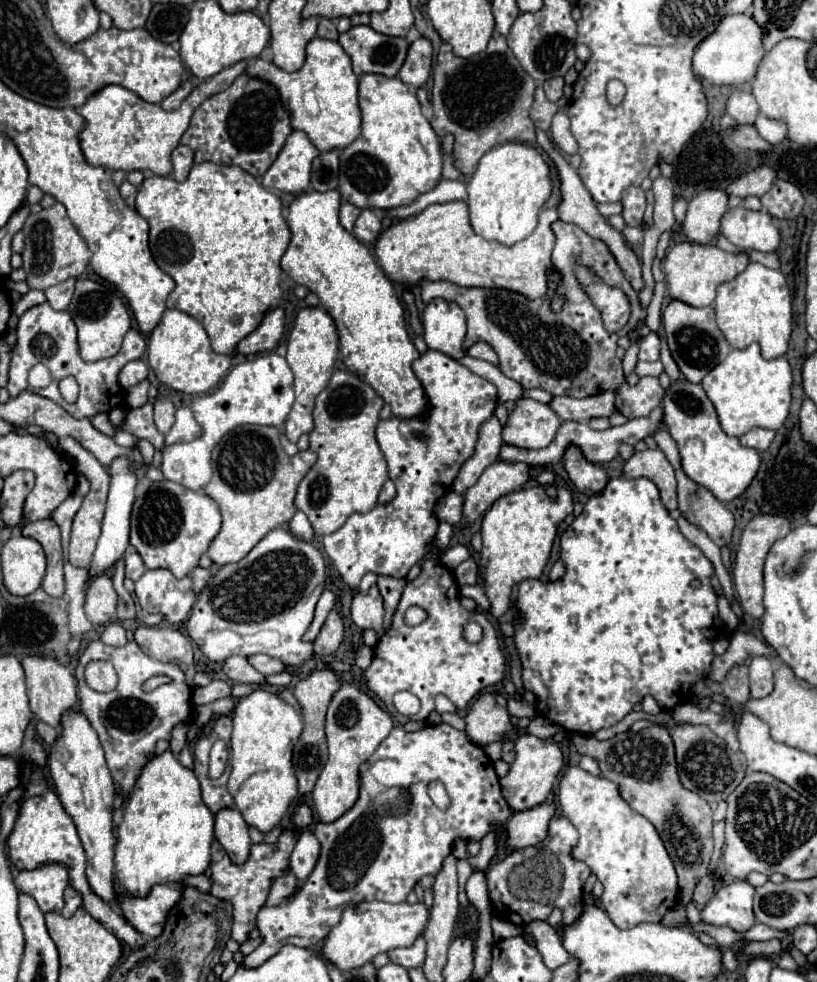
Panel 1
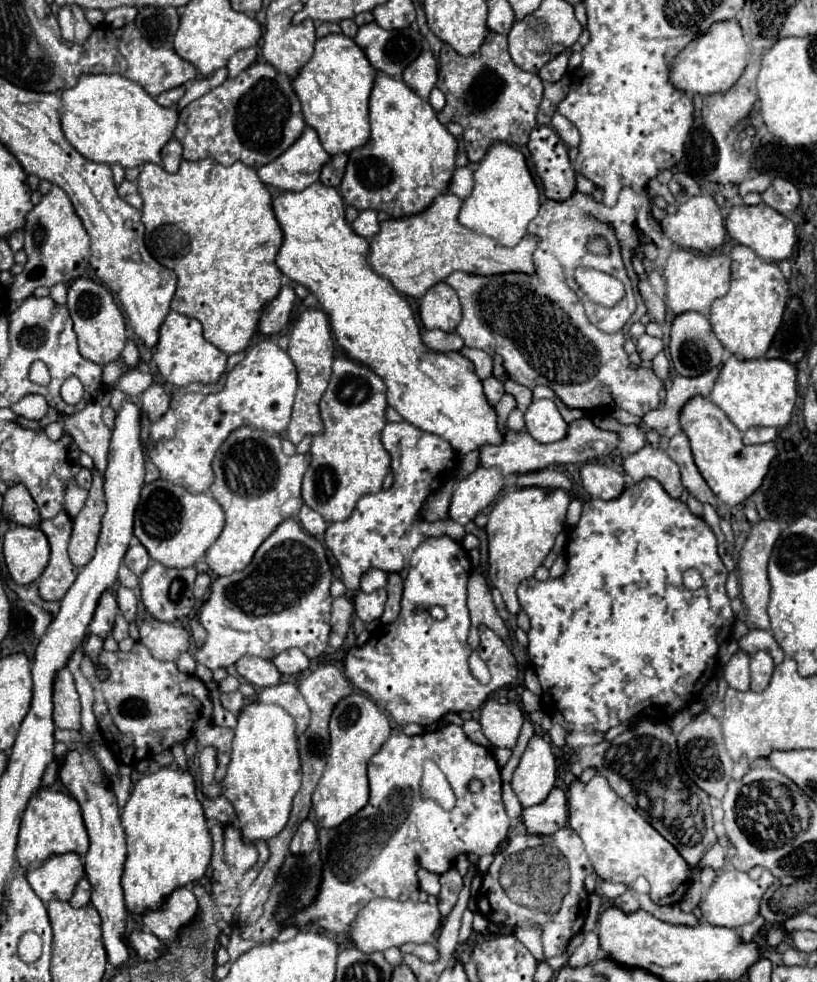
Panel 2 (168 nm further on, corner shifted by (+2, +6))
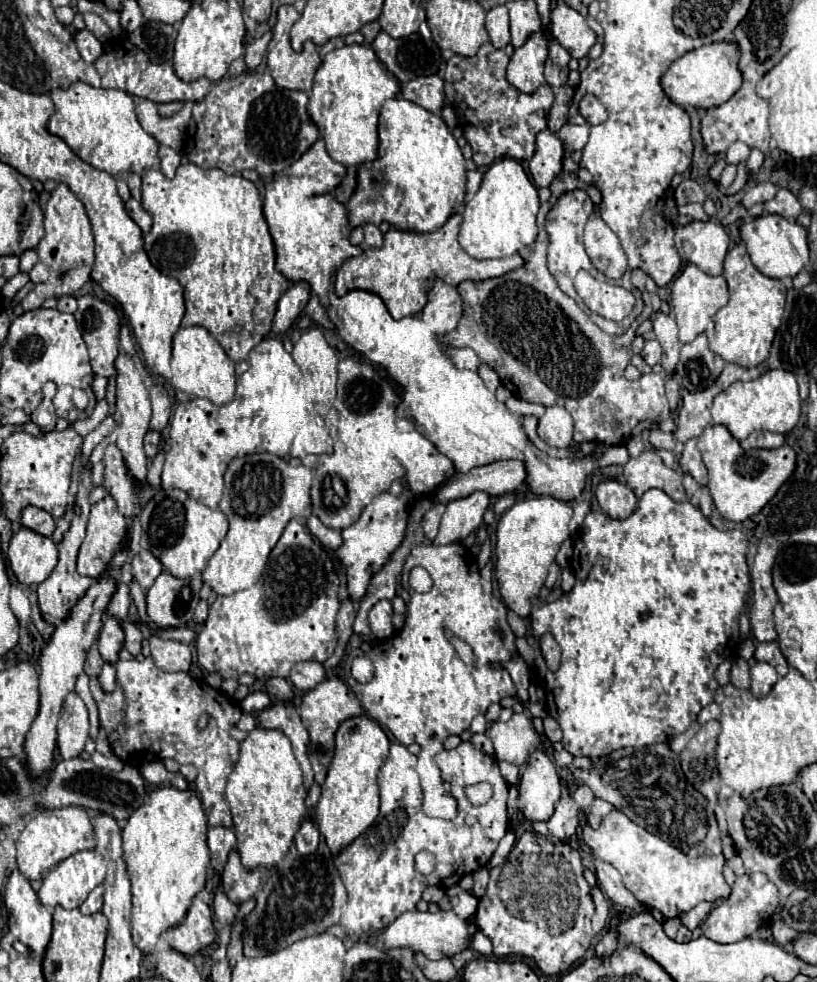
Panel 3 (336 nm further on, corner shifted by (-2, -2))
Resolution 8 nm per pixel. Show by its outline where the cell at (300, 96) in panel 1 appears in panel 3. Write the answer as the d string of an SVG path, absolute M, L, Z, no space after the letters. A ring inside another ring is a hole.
M345 45L329 51L317 69L307 103L307 111L319 127L329 157L345 167L361 165L377 157L377 121L381 105L385 99L399 93L399 81L373 53L369 45Z

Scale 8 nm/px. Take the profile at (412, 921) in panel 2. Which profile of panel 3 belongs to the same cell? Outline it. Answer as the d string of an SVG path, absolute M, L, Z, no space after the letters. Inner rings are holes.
M407 911L399 915L393 923L389 923L379 941L383 943L383 949L411 949L423 953L427 959L443 959L453 957L465 947L469 947L469 927L467 921L459 919L453 911L439 911L439 913L421 913L421 911Z

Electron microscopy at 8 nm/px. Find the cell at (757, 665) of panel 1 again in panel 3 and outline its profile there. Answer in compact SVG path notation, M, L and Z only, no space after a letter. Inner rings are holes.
M755 663L751 667L751 693L755 697L763 697L771 691L771 687L777 683L779 675L769 663Z

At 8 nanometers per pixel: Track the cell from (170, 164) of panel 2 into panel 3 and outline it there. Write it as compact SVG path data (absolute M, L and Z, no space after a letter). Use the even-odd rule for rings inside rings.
M161 145L161 147L159 147L159 159L161 159L161 171L165 173L165 177L173 179L173 177L175 177L175 171L177 171L177 167L179 167L179 163L181 163L179 151Z

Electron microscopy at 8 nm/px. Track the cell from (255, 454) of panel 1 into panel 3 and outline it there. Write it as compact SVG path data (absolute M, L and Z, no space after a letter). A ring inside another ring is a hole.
M253 453L229 463L225 471L225 493L219 503L219 509L229 519L229 533L203 571L203 581L217 595L231 595L259 581L285 525L291 519L307 519L311 515L311 481L313 473L309 467L289 467L285 459L271 453Z

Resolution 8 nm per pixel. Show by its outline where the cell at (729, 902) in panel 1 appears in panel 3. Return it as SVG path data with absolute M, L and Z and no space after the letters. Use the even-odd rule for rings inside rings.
M741 875L737 877L735 885L731 887L731 895L717 905L715 909L711 909L711 913L707 915L707 919L701 923L703 935L717 941L717 943L733 943L733 941L741 941L745 937L749 937L753 931L757 931L761 925L765 925L771 915L777 911L779 907L779 889L769 883L769 885L761 885L755 887L749 875Z

